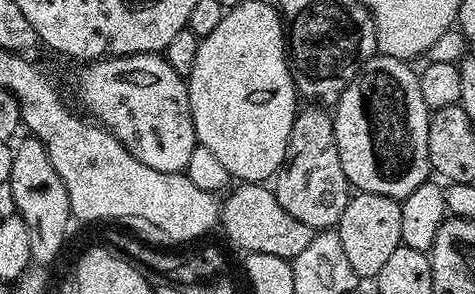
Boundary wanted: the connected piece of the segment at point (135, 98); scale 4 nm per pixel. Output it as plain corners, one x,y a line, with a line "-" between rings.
155,52
107,56
82,68
85,69
77,76
77,96
86,108
84,111
115,134
143,166
164,172
185,172
198,145
186,77
176,73
164,55

